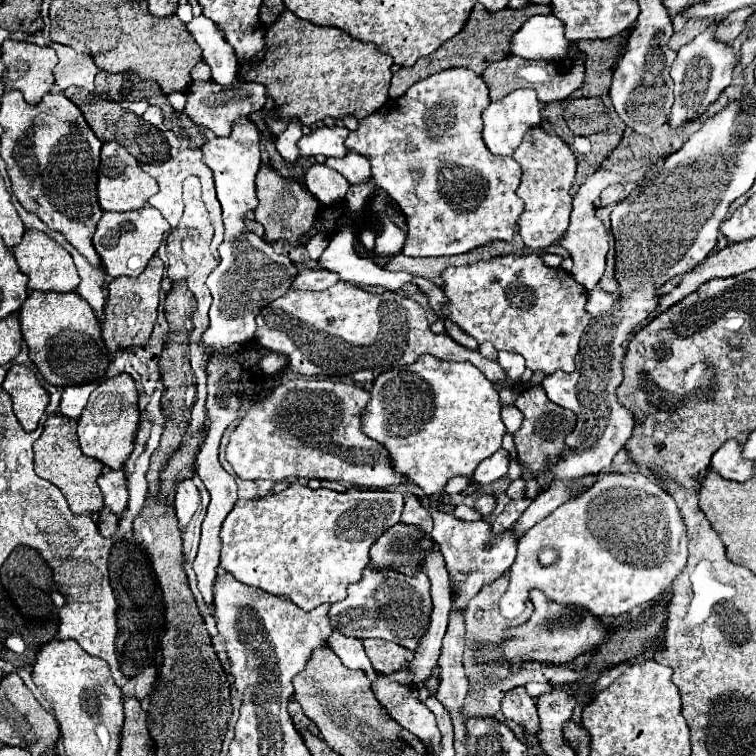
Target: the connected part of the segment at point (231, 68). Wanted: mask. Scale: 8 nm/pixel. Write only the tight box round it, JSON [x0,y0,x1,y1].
[186,15,239,86]

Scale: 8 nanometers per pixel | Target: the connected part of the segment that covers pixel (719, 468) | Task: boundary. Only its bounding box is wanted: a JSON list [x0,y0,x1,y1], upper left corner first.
[712,440,754,482]

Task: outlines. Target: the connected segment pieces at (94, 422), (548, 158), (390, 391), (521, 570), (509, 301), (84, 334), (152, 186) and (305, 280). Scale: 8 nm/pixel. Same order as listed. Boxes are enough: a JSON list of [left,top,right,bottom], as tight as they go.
[[78,374,140,470],[512,126,576,250],[362,356,506,496],[500,472,686,620],[442,254,590,376],[20,290,110,388],[98,142,158,212],[292,268,338,290]]

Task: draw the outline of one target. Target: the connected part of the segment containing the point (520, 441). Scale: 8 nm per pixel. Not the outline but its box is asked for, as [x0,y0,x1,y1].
[514,386,576,478]

